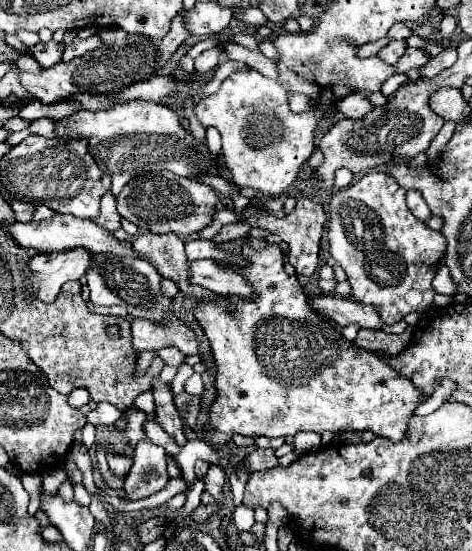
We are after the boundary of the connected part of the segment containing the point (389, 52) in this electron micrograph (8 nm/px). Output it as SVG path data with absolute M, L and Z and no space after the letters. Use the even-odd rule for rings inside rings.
M391 40L387 46L383 46L383 48L377 52L377 56L379 56L383 62L393 64L393 62L397 62L397 58L401 58L401 54L405 52L405 48L407 48L407 42L405 42L405 40Z

